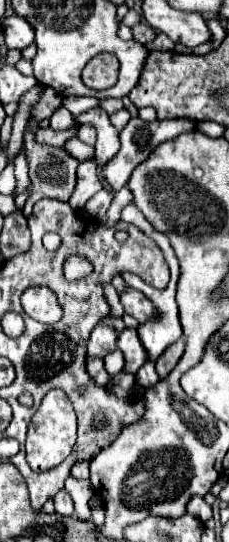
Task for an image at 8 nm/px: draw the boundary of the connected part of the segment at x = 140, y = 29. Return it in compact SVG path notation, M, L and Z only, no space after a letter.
M139 23L133 27L133 39L139 41L139 43L147 43L147 41L153 41L155 39L155 29L147 23Z

